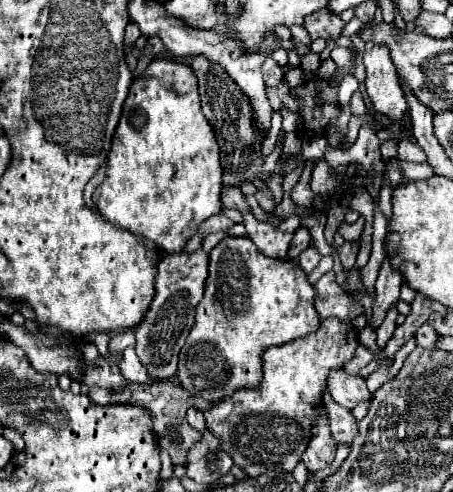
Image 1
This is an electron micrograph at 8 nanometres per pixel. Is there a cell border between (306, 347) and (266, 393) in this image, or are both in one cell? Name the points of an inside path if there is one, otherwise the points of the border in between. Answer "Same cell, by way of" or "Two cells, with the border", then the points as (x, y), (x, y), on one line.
Same cell, by way of (288, 370)

